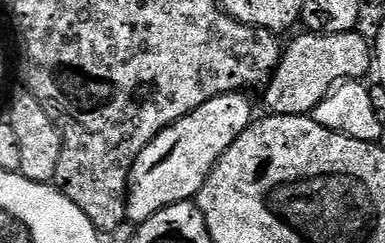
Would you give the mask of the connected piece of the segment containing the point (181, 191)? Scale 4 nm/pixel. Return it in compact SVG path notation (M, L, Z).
M231 91L198 105L198 109L177 123L165 127L146 149L142 149L142 153L138 153L128 178L127 222L139 225L170 205L195 200L222 153L226 153L254 121L252 103L246 96Z

